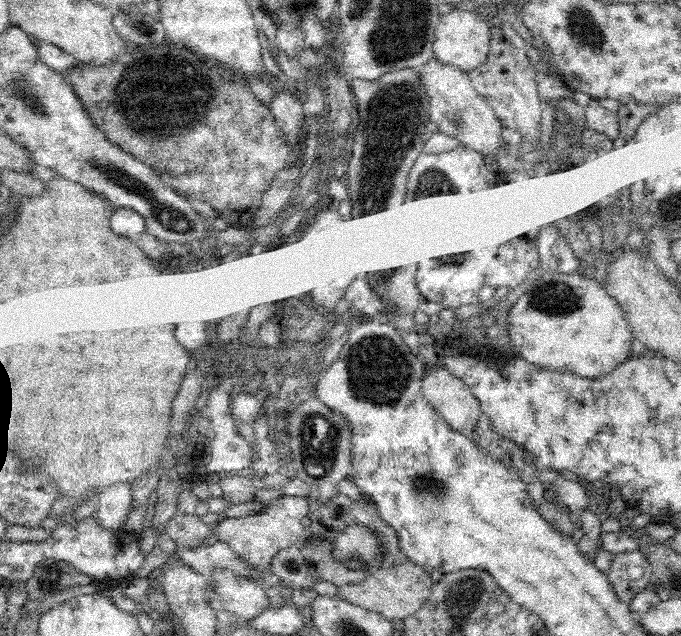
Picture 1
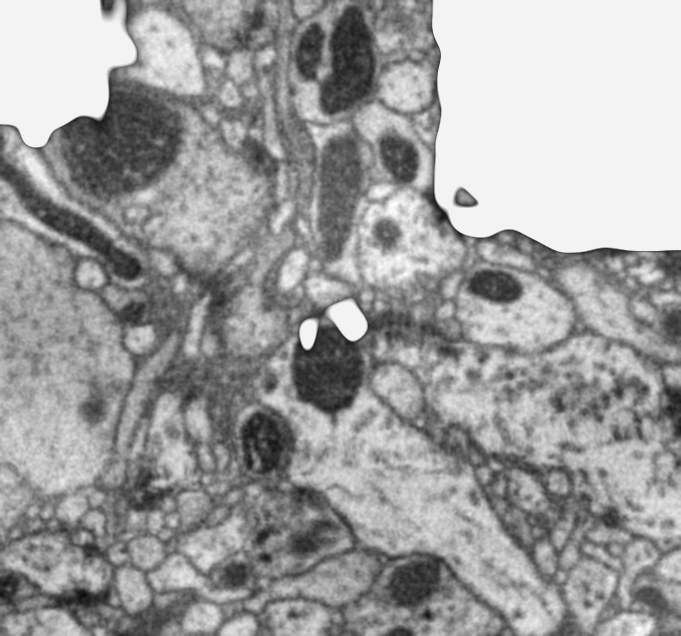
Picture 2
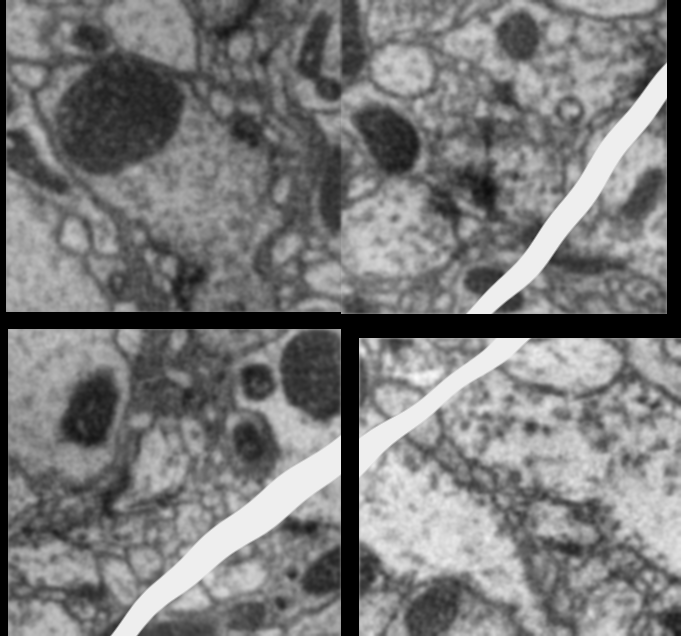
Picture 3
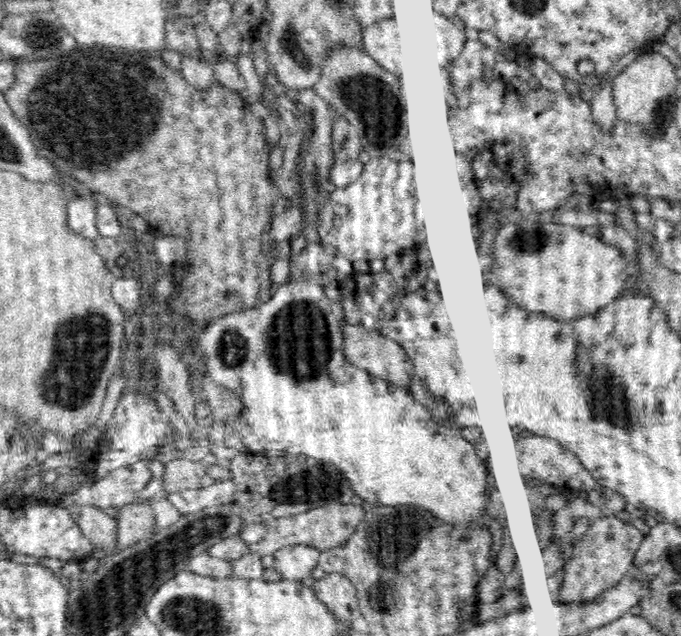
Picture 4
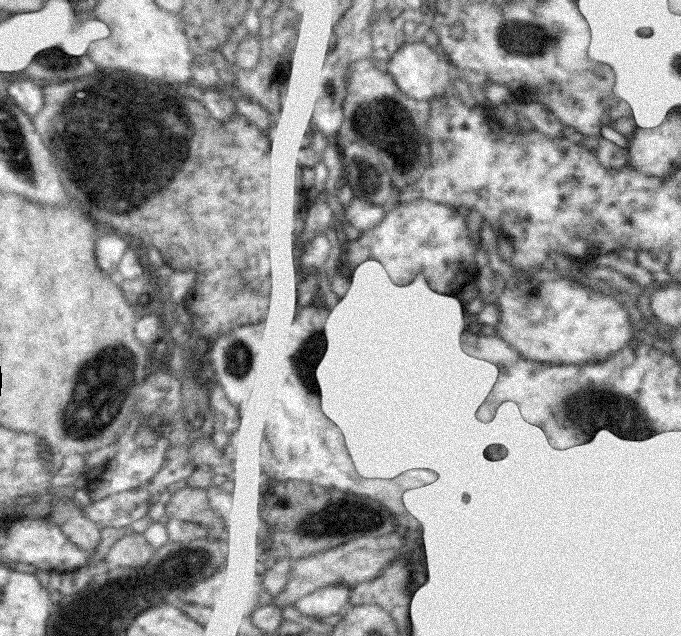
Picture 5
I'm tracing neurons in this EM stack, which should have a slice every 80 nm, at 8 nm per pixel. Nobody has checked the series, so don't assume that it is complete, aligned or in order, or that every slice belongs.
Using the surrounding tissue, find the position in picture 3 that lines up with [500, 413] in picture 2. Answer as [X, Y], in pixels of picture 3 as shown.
[527, 451]

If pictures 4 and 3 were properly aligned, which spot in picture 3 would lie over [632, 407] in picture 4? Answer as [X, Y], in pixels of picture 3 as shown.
[652, 468]

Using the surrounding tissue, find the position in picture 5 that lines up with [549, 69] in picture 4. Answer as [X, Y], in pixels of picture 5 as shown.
[550, 122]

